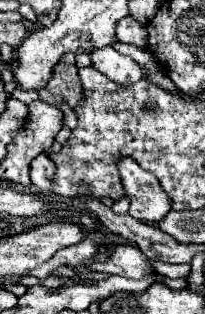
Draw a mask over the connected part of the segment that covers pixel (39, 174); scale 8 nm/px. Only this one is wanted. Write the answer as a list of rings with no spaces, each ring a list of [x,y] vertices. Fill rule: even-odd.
[[[43,152],[31,162],[31,182],[41,190],[41,192],[51,192],[53,188],[53,172],[55,166],[49,160],[49,156]]]

